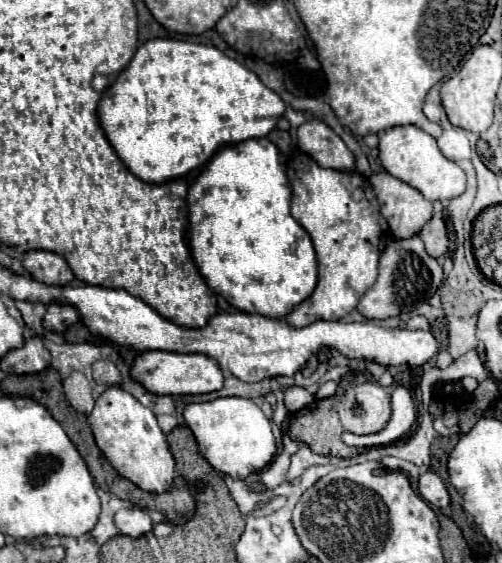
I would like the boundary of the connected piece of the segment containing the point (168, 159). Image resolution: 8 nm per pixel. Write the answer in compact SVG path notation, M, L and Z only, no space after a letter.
M166 38L145 41L97 103L97 117L107 141L125 167L145 183L165 183L183 177L205 165L223 145L265 137L283 113L285 103L279 95L267 89L253 71L217 47Z

